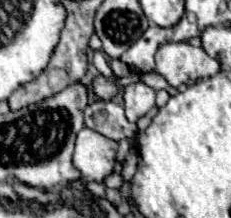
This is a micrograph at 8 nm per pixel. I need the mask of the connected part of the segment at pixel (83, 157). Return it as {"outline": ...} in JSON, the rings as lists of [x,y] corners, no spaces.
{"outline":[[[82,128],[76,136],[76,150],[74,150],[74,166],[82,172],[86,180],[102,182],[114,168],[118,142],[100,136],[90,128]]]}

